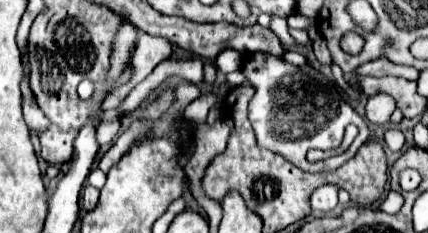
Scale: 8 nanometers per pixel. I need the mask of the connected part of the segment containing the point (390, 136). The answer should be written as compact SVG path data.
M389 129L385 132L385 142L389 146L391 152L401 152L401 148L405 146L405 136L398 129Z

